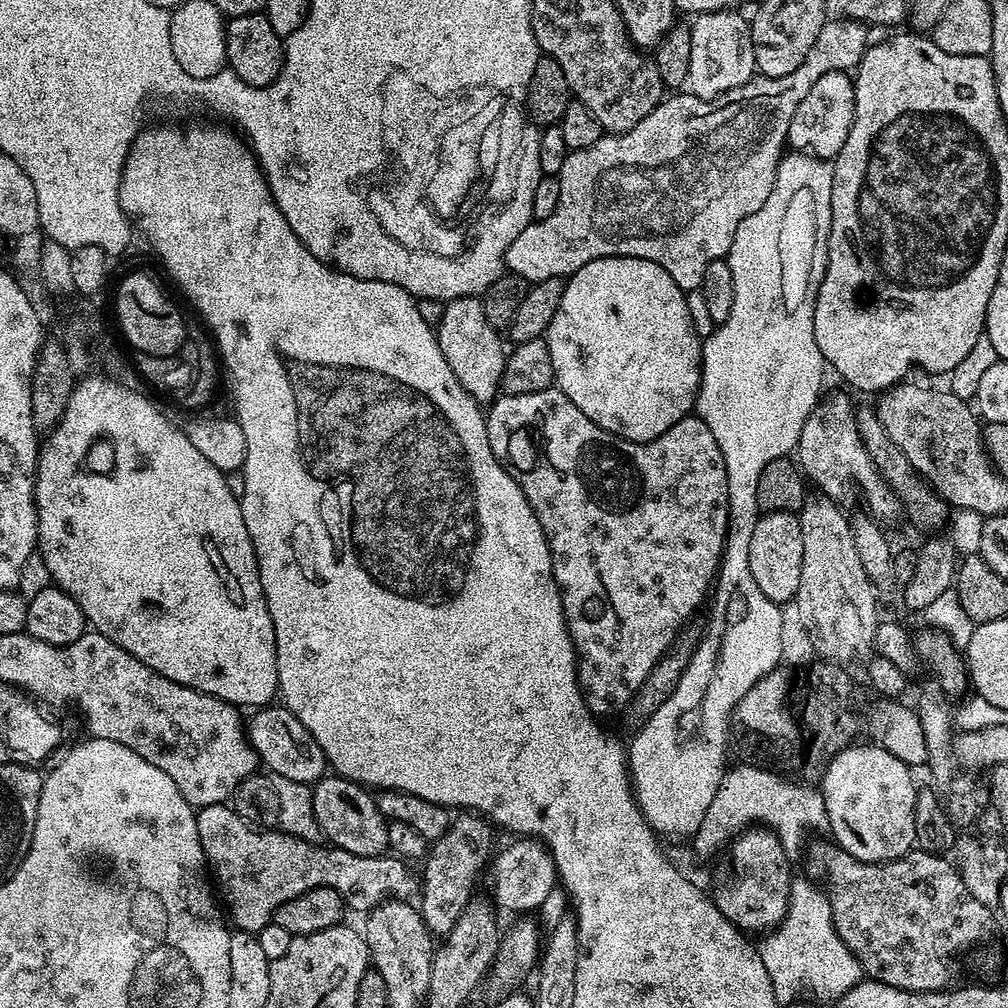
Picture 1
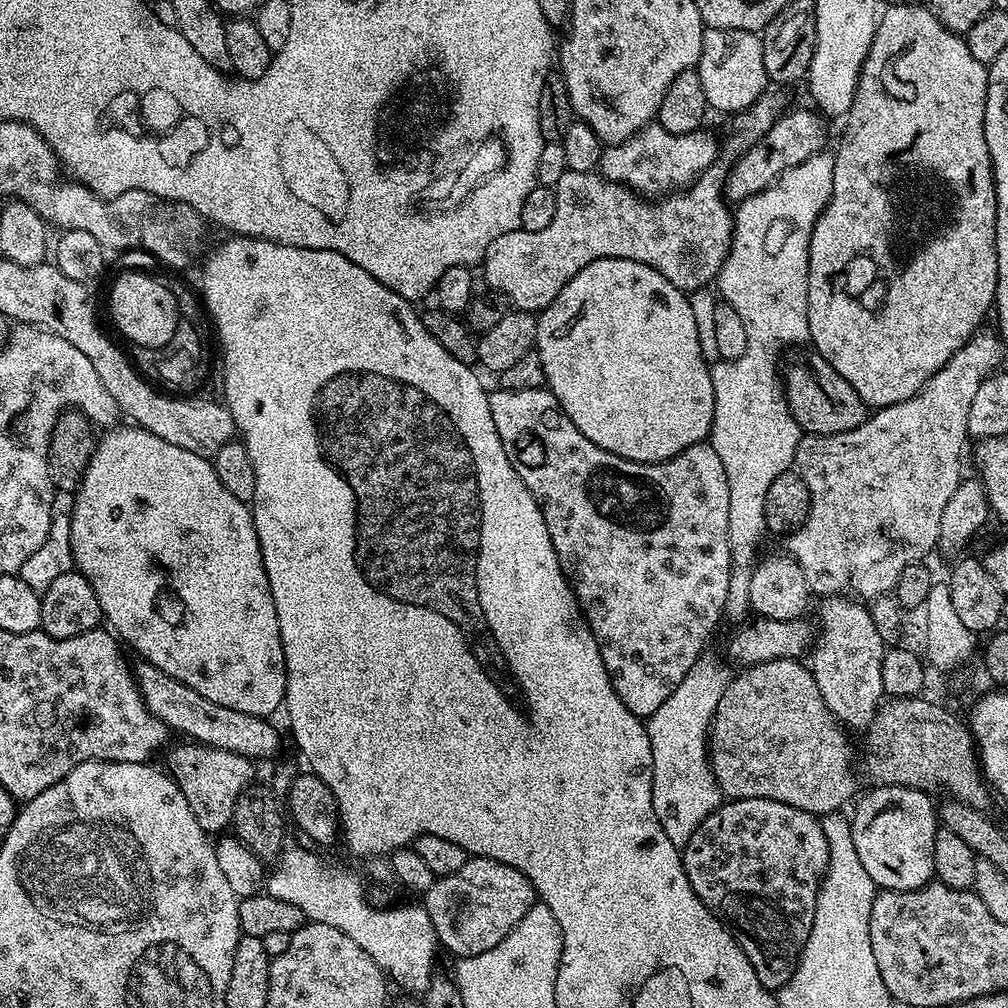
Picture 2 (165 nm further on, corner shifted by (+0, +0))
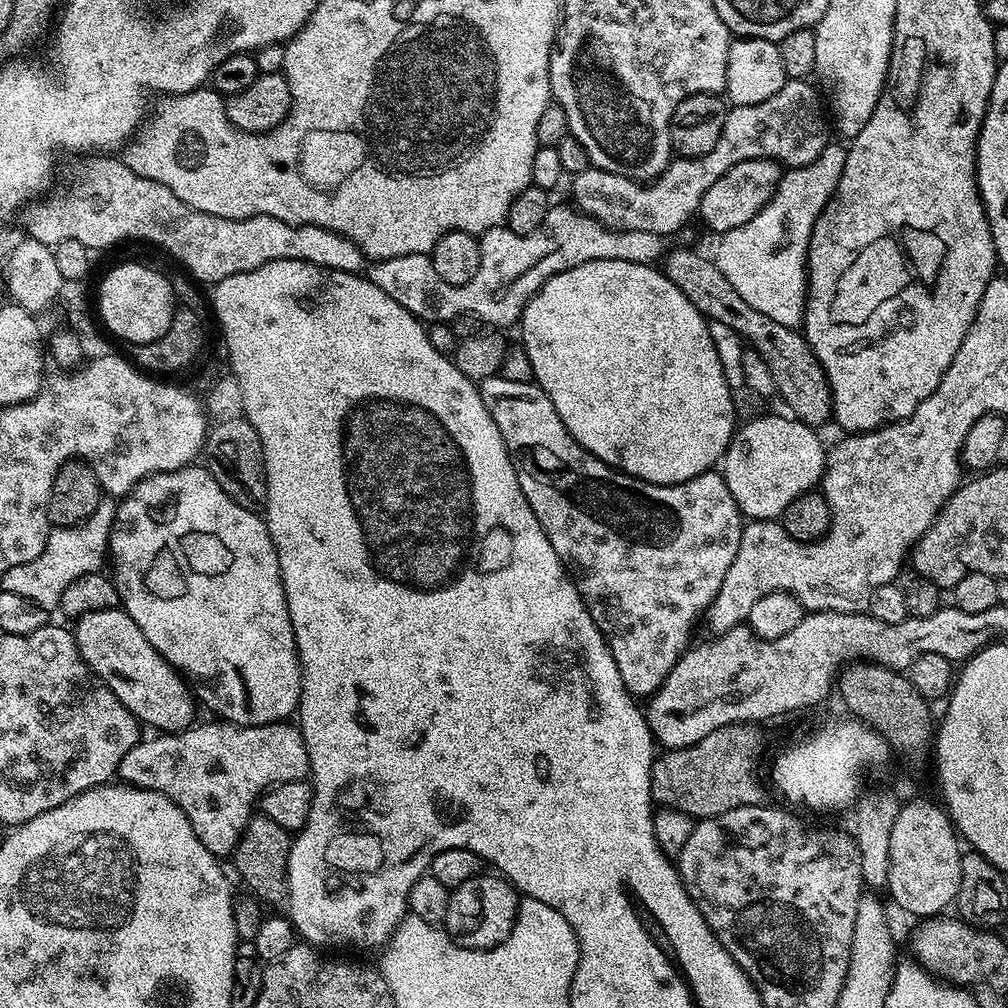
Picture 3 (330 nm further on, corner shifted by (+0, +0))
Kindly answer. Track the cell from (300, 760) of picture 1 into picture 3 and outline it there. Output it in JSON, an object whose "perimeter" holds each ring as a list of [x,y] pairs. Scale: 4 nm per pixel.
{"perimeter":[[[121,607],[98,610],[94,614],[75,617],[74,624],[76,624],[76,628],[74,627],[76,645],[86,666],[90,666],[93,674],[111,690],[114,698],[118,698],[118,702],[122,702],[122,706],[126,706],[126,710],[130,710],[130,714],[136,716],[141,725],[148,727],[149,724],[152,730],[160,734],[182,732],[186,728],[193,727],[197,719],[195,716],[198,701],[191,687],[171,664],[164,661],[162,654],[158,654],[158,650],[154,650],[154,646],[146,642],[146,634],[138,630],[138,622],[134,622],[134,618],[130,618],[128,612]]]}

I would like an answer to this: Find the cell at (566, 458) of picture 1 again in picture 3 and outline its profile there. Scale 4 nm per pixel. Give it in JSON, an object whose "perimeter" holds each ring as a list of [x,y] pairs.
{"perimeter":[[[500,375],[491,376],[479,381],[478,387],[482,394],[482,402],[490,410],[498,430],[502,434],[502,442],[506,442],[506,450],[512,459],[514,470],[518,474],[518,486],[522,486],[522,494],[526,494],[526,502],[530,502],[530,510],[534,510],[534,518],[542,526],[542,530],[550,538],[550,546],[554,546],[554,554],[558,554],[561,565],[575,577],[576,589],[590,614],[592,621],[608,643],[612,651],[614,662],[618,666],[618,674],[622,674],[622,682],[631,696],[637,698],[651,698],[666,682],[670,670],[680,661],[680,657],[688,651],[692,636],[692,627],[696,619],[705,615],[706,609],[714,602],[718,590],[722,590],[722,578],[726,578],[726,570],[730,570],[730,562],[734,562],[734,554],[738,554],[738,542],[742,538],[742,530],[746,523],[740,508],[735,504],[734,495],[724,481],[719,471],[703,472],[681,484],[651,484],[645,480],[634,478],[630,474],[620,472],[603,464],[594,454],[587,452],[566,430],[562,418],[554,410],[554,402],[539,384],[533,382],[510,382],[503,380]]]}

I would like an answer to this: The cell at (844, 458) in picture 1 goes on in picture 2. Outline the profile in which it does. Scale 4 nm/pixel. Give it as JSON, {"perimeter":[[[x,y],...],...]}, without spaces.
{"perimeter":[[[977,334],[966,341],[942,370],[934,373],[910,399],[898,405],[900,436],[886,425],[873,422],[856,429],[838,430],[829,436],[801,435],[794,468],[810,490],[810,514],[799,530],[787,537],[786,552],[802,566],[809,589],[815,595],[817,592],[817,597],[847,594],[871,602],[895,589],[898,574],[902,574],[906,566],[929,559],[932,548],[934,552],[940,542],[942,510],[946,510],[946,502],[950,502],[962,479],[960,463],[964,460],[964,447],[970,443],[970,402],[978,386],[982,386],[993,370],[1001,367],[1003,347],[996,334]]]}

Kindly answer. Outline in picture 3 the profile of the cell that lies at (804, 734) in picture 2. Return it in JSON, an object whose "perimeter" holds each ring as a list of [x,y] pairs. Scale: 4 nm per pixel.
{"perimeter":[[[748,722],[727,724],[706,734],[706,738],[702,738],[702,742],[694,742],[694,746],[661,751],[652,762],[653,801],[660,808],[684,812],[697,821],[721,816],[747,804],[764,804],[764,788],[760,785],[759,774],[756,773],[756,763],[760,760],[760,732],[756,728],[759,727]]]}

